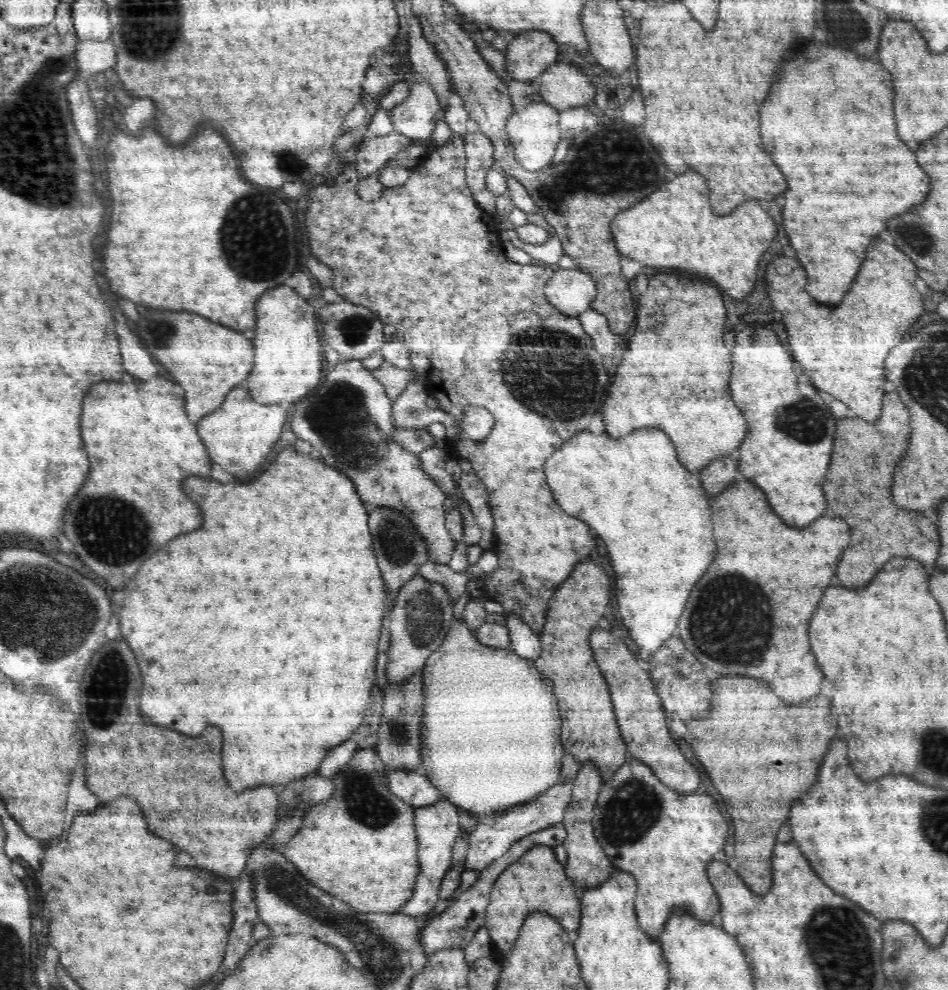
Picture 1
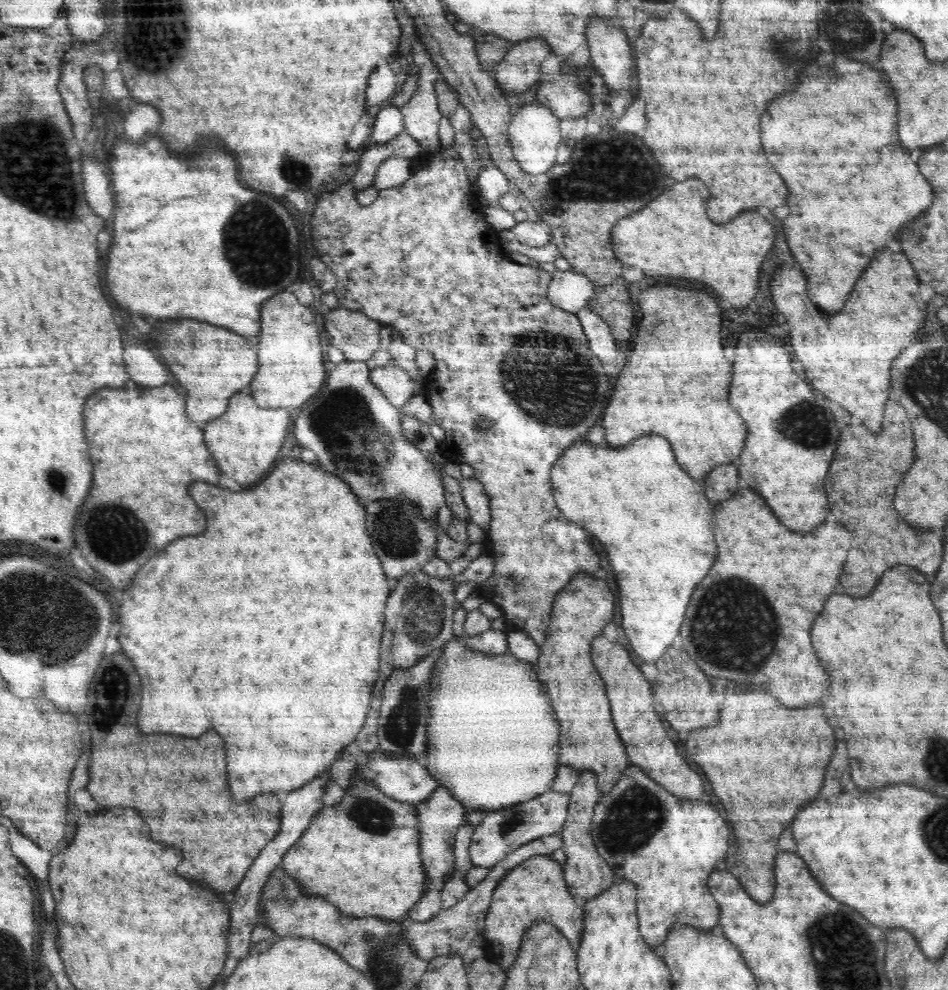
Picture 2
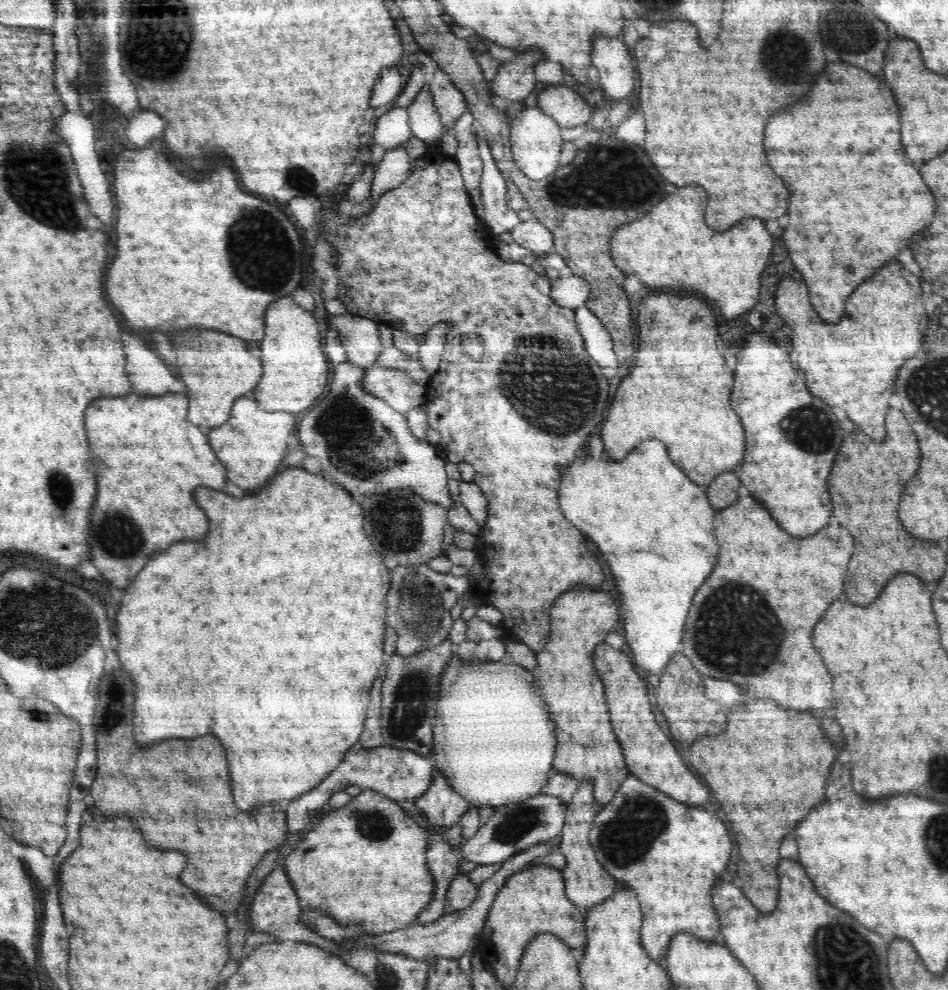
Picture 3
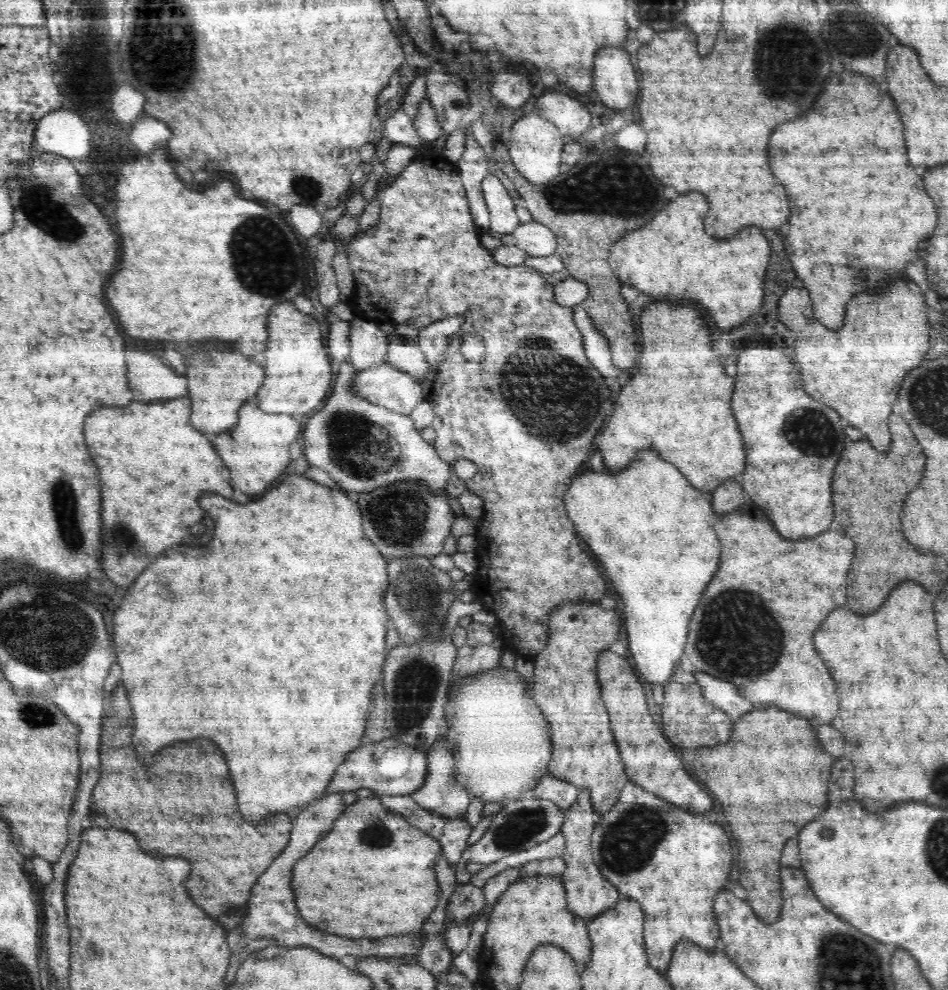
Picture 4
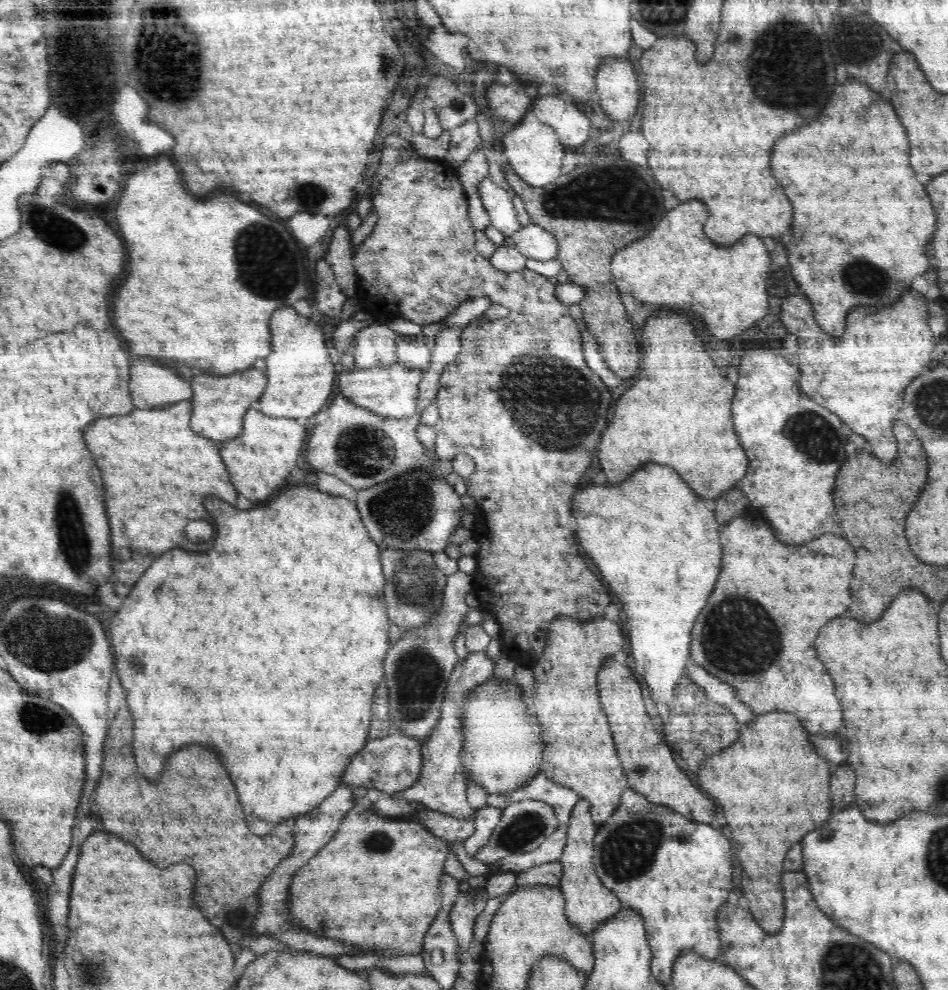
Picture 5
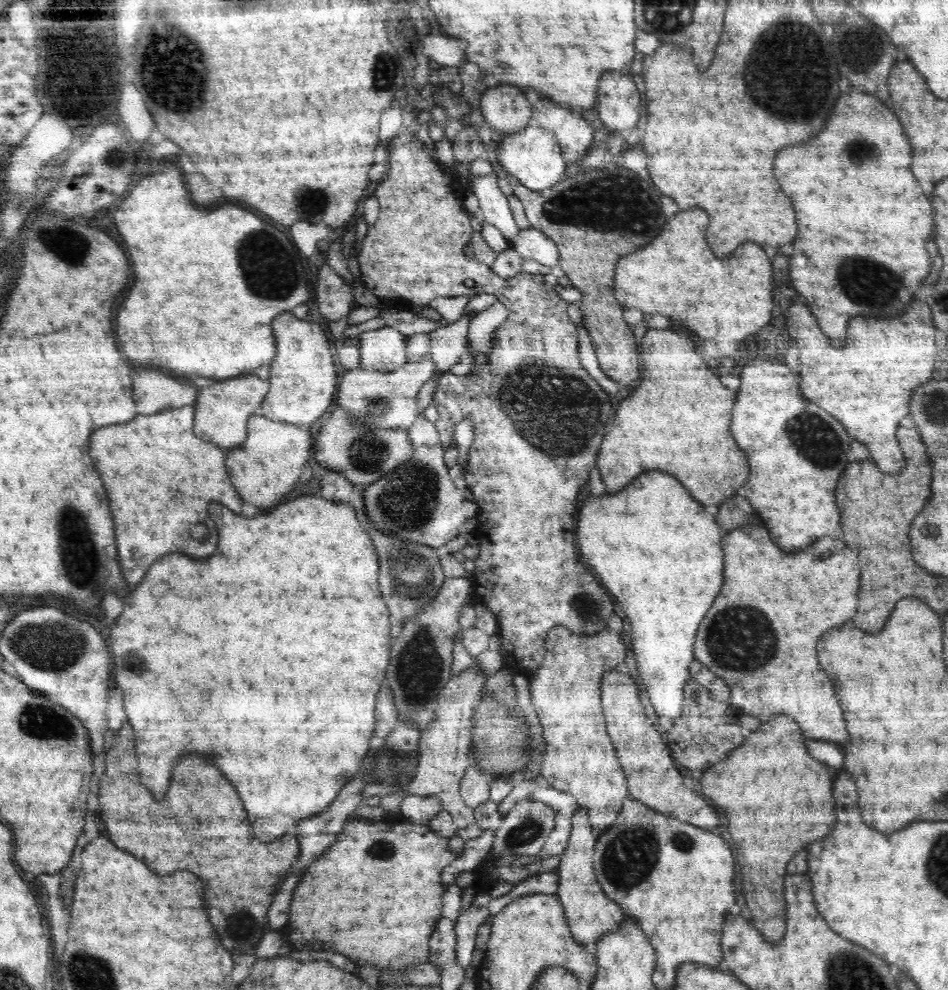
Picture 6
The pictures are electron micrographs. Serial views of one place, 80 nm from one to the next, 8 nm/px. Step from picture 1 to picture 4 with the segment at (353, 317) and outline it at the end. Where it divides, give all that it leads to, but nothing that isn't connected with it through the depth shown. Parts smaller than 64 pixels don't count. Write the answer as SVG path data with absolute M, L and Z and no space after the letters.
M358 314L350 323L350 346L347 359L356 370L361 371L386 363L389 337L382 332L379 324L361 318Z

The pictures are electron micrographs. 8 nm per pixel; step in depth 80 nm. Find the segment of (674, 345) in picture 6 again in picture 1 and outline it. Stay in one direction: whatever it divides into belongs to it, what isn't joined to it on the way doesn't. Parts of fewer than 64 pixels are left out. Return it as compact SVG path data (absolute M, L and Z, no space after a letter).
M658 274L638 298L635 322L636 334L630 340L630 348L626 350L618 372L615 372L604 404L606 433L610 438L622 438L638 428L660 428L674 442L682 466L692 473L700 473L720 456L732 452L738 454L736 450L746 436L746 422L740 418L742 412L734 406L728 390L732 362L730 352L722 342L726 308L718 288L702 282L688 282L686 278L672 274Z

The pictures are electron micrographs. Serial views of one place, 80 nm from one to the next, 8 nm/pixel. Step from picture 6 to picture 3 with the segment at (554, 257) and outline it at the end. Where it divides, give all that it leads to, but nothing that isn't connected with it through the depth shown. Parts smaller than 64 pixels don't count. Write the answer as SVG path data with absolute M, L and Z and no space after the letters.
M535 218L520 222L511 234L514 242L532 253L550 253L555 249L553 232Z

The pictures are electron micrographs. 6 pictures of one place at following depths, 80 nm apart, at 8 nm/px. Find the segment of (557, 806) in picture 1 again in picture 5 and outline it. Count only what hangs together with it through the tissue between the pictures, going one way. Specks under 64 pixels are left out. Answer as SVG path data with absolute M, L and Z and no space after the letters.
M526 799L520 802L512 802L502 809L502 816L499 819L498 826L494 828L488 844L481 848L476 854L478 861L487 864L496 863L502 858L510 855L521 855L522 853L536 850L548 836L559 827L555 810L546 802L536 799Z

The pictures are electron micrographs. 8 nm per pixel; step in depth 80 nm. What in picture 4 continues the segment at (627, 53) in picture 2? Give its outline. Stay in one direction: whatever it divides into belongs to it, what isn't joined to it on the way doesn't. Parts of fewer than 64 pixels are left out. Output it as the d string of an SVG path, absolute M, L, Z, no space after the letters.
M622 46L598 52L593 81L602 104L614 111L630 108L640 90L630 56Z

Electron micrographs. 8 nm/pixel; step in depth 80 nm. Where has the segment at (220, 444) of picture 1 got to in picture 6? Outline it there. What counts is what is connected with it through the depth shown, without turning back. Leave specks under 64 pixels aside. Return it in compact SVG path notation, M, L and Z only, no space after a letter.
M254 414L248 420L248 434L244 444L236 447L234 452L228 452L228 460L226 466L230 470L230 478L234 488L238 490L238 494L242 498L246 498L244 502L254 504L258 508L272 508L278 502L282 502L286 498L286 493L292 492L292 484L296 484L304 464L310 460L310 452L312 452L313 439L311 430L308 427L296 426L295 424L286 424L285 422L274 422L265 416Z

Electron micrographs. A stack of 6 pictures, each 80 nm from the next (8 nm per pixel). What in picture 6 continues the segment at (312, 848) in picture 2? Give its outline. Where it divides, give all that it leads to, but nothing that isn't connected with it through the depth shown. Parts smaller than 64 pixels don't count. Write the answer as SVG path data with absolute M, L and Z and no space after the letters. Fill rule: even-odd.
M386 819L370 822L352 820L346 822L343 831L350 832L348 842L336 842L328 852L322 853L306 867L288 910L288 924L282 928L284 939L292 948L309 949L312 944L330 948L354 960L360 966L376 966L380 970L404 968L414 964L428 963L430 936L442 912L441 874L457 859L448 847L448 839L438 835L428 825L414 824L409 820L390 824ZM378 842L394 842L392 858L378 860Z

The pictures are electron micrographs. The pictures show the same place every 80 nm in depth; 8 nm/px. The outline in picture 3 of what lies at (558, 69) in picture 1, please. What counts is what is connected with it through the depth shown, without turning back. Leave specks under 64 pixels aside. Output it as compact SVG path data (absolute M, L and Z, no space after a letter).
M566 79L557 85L544 89L537 97L537 107L544 114L550 115L561 128L574 128L574 126L589 125L592 110L583 98L582 90Z

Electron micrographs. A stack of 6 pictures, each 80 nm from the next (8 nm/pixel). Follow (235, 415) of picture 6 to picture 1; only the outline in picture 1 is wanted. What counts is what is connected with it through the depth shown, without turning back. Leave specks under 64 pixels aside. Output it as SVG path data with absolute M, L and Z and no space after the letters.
M142 306L138 310L142 316L138 322L138 334L152 356L177 382L190 420L198 422L218 410L226 394L248 378L254 366L254 350L252 342L240 334L241 331L234 332L190 312L152 312Z

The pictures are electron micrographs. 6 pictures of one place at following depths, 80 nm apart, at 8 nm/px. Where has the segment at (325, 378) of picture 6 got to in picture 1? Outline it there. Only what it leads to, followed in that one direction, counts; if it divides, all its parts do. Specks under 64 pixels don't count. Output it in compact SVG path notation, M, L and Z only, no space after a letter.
M282 284L266 290L255 306L254 370L248 374L247 389L258 403L297 403L322 380L322 349L318 337L318 319L306 299L293 288Z

